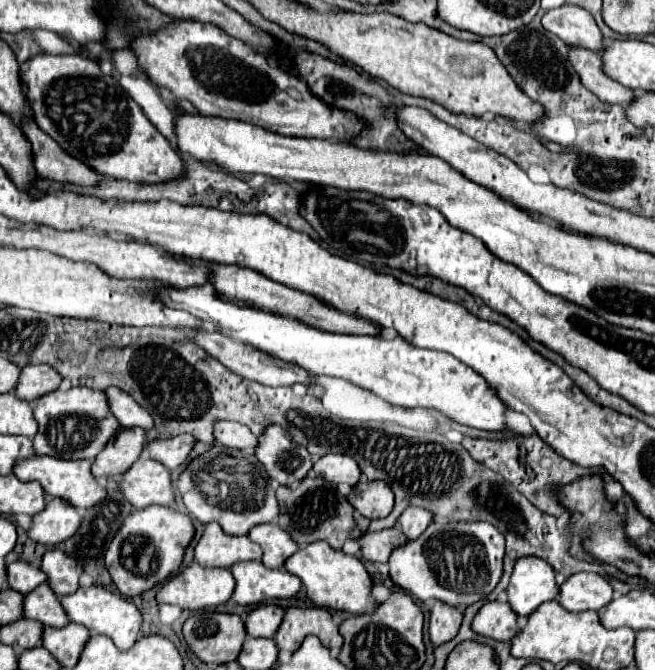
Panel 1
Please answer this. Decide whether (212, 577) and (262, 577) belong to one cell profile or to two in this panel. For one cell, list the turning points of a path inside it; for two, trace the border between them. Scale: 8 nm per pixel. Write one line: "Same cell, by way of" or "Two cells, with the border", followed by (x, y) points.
Two cells, with the border (229, 568), (231, 574), (233, 575), (233, 578), (235, 579), (235, 589), (233, 590), (230, 599), (231, 604)

